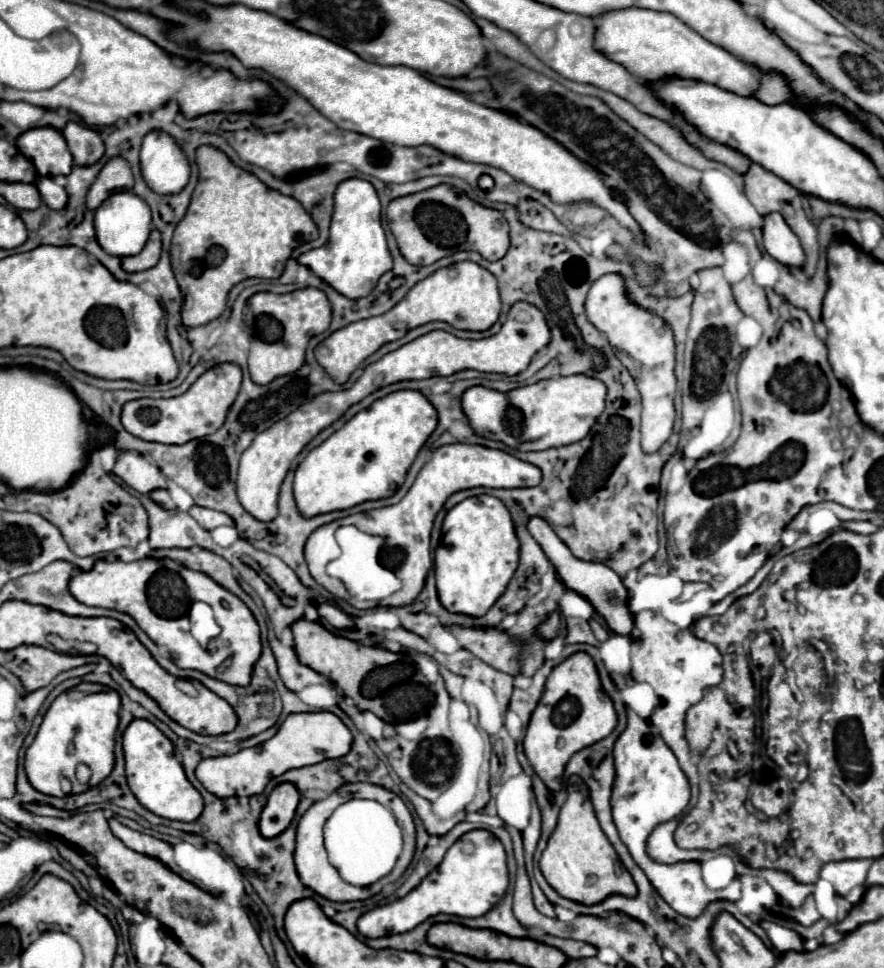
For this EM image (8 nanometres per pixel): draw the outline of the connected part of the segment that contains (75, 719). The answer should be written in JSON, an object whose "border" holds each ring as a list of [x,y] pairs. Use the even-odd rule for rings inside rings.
{"border":[[[114,689],[88,693],[82,699],[70,699],[68,693],[58,695],[46,711],[34,743],[26,751],[24,767],[32,787],[44,795],[64,797],[60,789],[62,777],[72,783],[72,793],[82,793],[88,787],[100,783],[100,779],[106,779],[114,765],[114,737],[118,729],[118,711],[120,697]],[[80,763],[88,765],[92,771],[88,783],[80,783],[76,777],[76,767]]]}

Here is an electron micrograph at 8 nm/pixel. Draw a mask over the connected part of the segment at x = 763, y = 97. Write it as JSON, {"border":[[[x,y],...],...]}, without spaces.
{"border":[[[776,71],[760,73],[760,81],[762,81],[760,89],[754,93],[756,99],[760,99],[766,105],[778,105],[778,103],[790,101],[792,91],[780,73],[776,73]]]}

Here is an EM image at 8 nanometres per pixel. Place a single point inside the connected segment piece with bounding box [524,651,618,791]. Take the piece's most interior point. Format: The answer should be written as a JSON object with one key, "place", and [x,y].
{"place":[574,712]}

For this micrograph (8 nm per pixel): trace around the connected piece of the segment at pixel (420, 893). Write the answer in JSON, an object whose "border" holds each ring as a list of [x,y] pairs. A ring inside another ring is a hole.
{"border":[[[484,829],[468,831],[446,851],[440,867],[428,873],[422,879],[422,883],[416,889],[412,889],[406,897],[364,913],[358,919],[358,931],[364,937],[376,939],[376,937],[412,931],[416,925],[420,925],[422,921],[438,913],[460,915],[460,917],[480,917],[488,913],[504,897],[506,889],[508,889],[508,867],[506,867],[506,853],[502,843],[490,831],[484,831]],[[462,841],[472,841],[478,853],[464,855],[460,851]]]}

